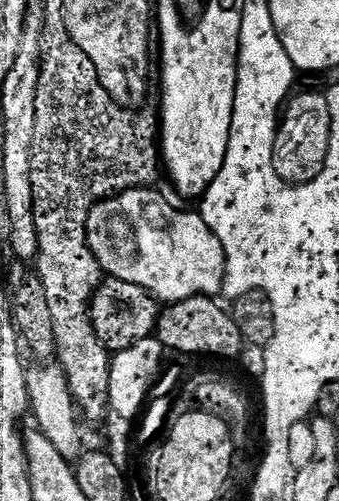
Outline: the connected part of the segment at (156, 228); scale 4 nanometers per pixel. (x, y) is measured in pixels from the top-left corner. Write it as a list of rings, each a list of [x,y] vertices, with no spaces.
[[[153,187],[143,189],[127,189],[123,193],[116,194],[112,197],[105,198],[89,213],[89,218],[85,224],[85,243],[91,247],[91,251],[95,255],[95,259],[101,264],[104,274],[107,274],[112,280],[122,281],[123,283],[135,283],[139,287],[143,287],[149,294],[157,298],[161,303],[172,303],[182,301],[183,299],[191,299],[192,297],[211,297],[216,298],[221,293],[221,288],[225,282],[225,252],[223,251],[223,243],[219,243],[219,239],[207,227],[207,223],[202,219],[200,212],[185,213],[184,208],[176,209],[166,203],[164,196]]]

